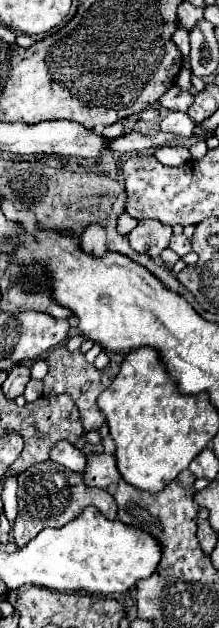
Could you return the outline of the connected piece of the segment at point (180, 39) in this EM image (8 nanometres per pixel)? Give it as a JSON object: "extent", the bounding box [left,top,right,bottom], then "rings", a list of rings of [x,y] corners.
{"extent":[173,28,189,56],"rings":[[[177,28],[175,34],[173,34],[173,42],[175,42],[175,46],[179,48],[179,52],[181,52],[183,56],[189,54],[189,32],[187,32],[187,30]]]}

